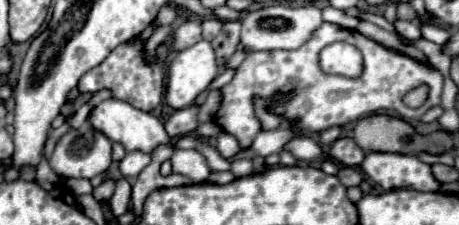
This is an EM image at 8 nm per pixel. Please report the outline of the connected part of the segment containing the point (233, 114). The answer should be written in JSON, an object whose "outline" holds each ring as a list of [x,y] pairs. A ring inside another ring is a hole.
{"outline":[[[322,22],[320,30],[312,34],[304,46],[296,50],[270,50],[270,52],[248,52],[246,60],[236,68],[234,78],[220,88],[222,102],[218,112],[214,114],[216,124],[232,134],[242,148],[248,148],[256,134],[260,132],[260,120],[254,112],[254,100],[262,98],[268,104],[268,112],[282,116],[284,120],[292,122],[294,128],[298,128],[304,134],[320,134],[332,126],[344,126],[348,122],[354,122],[366,114],[374,114],[378,110],[392,110],[404,120],[420,120],[426,110],[440,104],[442,96],[442,74],[430,66],[424,66],[404,54],[390,52],[384,46],[376,44],[374,40],[362,36],[356,30],[346,30],[338,24]],[[332,42],[348,42],[354,44],[362,56],[364,56],[364,72],[360,78],[344,78],[344,76],[330,76],[322,74],[318,64],[318,54],[324,46]],[[420,84],[430,86],[428,100],[420,108],[408,108],[402,98],[418,88]],[[294,92],[292,98],[286,98],[282,102],[274,100],[276,94],[288,96]]]}

